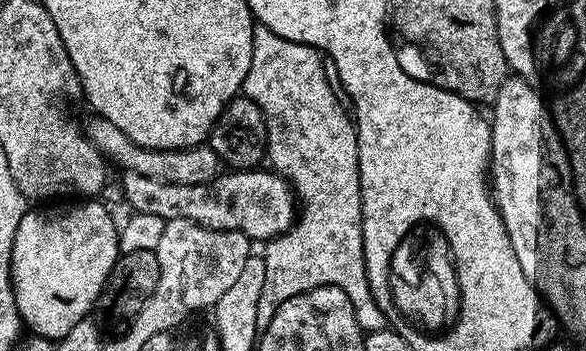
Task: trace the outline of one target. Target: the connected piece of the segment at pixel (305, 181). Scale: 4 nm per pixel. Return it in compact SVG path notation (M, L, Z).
M255 25L252 34L252 65L244 79L242 92L262 109L270 121L267 163L292 185L302 205L302 211L292 229L277 236L275 240L267 241L265 248L268 249L263 249L266 282L262 286L262 298L258 300L256 319L256 327L260 330L267 328L282 302L327 284L338 286L352 299L361 328L368 332L383 332L389 327L388 319L372 297L366 278L356 125L349 109L344 109L336 97L337 89L334 86L339 85L339 82L340 75L336 72L336 67L330 62L326 63L325 57L317 49L308 44L278 38L278 34L274 34L266 26Z

